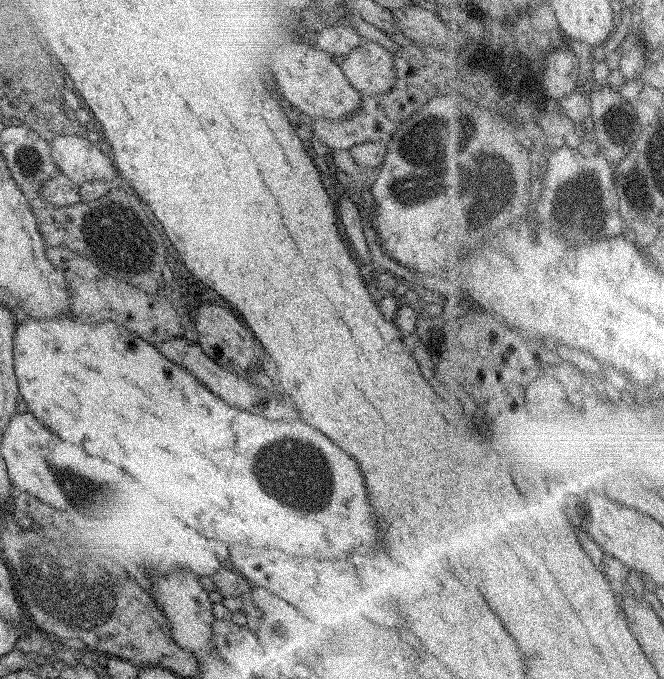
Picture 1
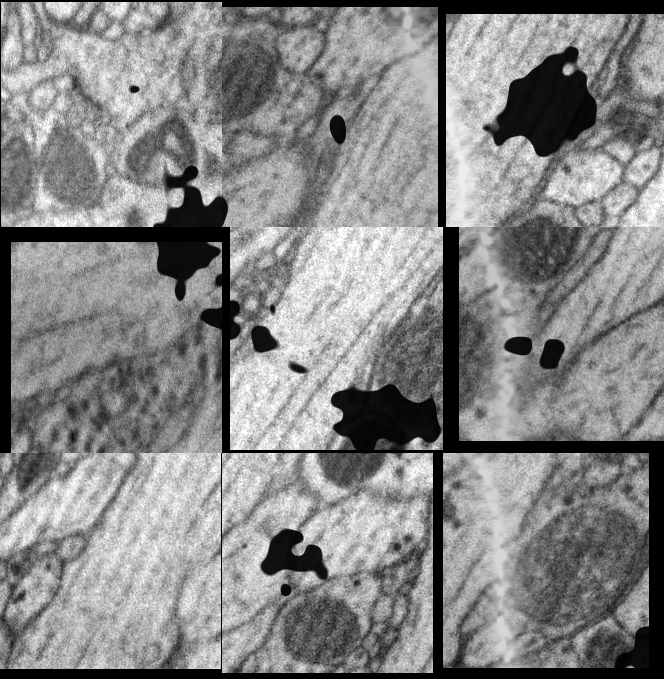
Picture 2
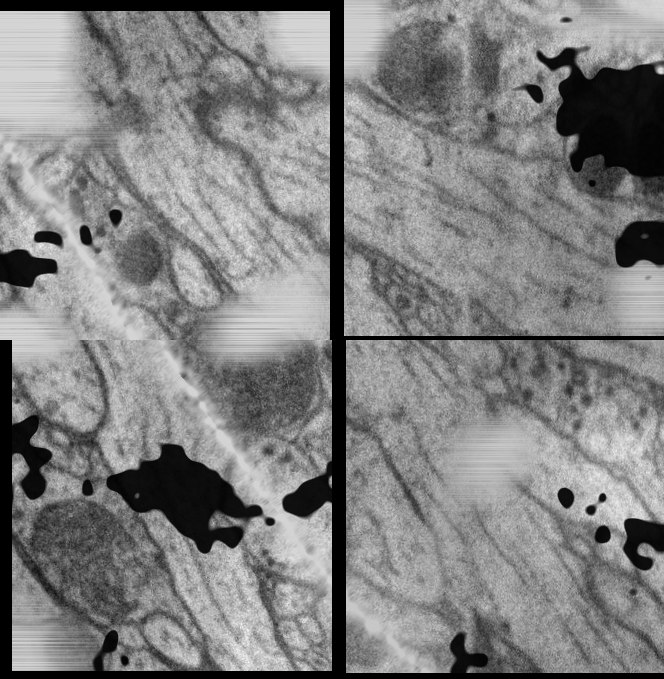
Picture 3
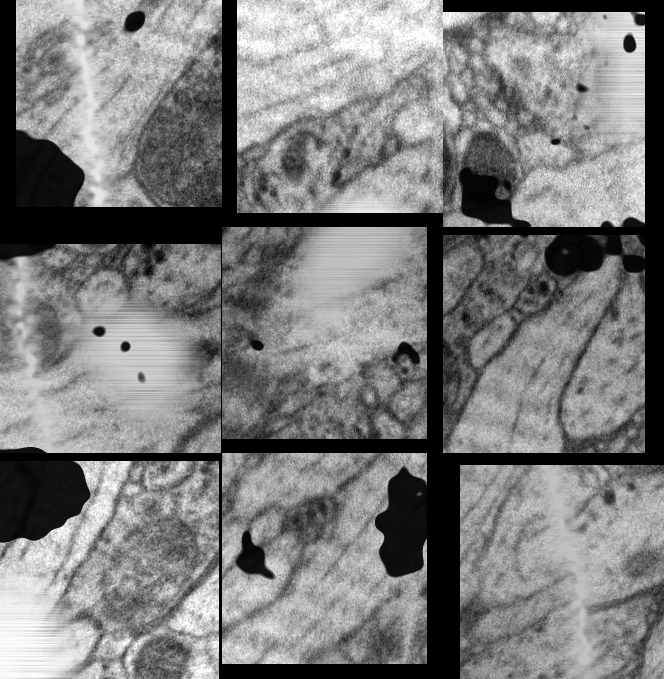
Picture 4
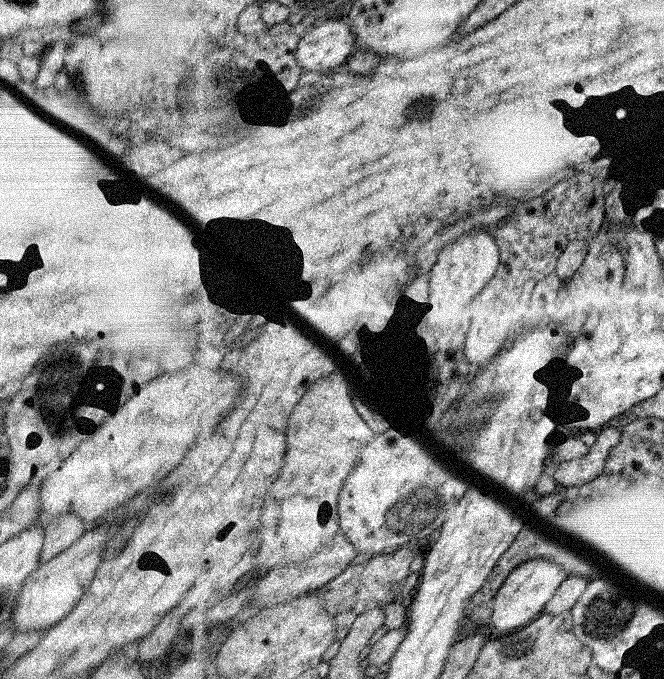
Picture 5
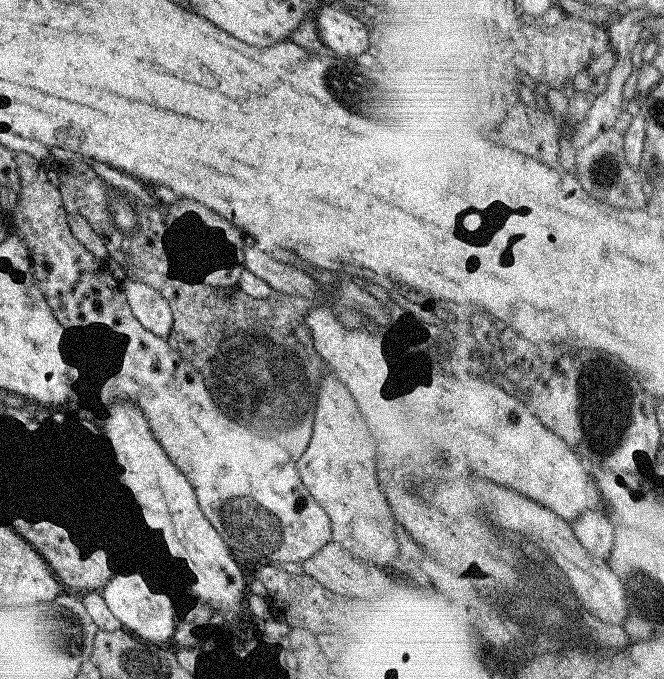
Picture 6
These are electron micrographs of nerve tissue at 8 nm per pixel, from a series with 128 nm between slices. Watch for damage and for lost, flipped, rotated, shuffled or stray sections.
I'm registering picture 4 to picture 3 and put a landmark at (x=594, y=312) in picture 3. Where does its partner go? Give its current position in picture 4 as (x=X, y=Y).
(x=310, y=75)

